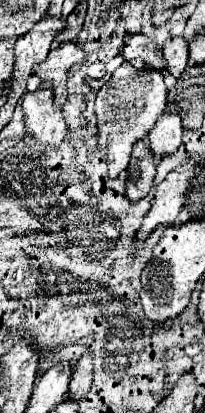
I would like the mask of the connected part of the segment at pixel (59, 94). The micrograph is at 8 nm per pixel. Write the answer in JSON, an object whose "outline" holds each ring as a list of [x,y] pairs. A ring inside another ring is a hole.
{"outline":[[[67,41],[51,49],[49,57],[35,67],[35,73],[53,85],[55,103],[57,107],[63,107],[67,99],[67,71],[75,61],[81,61],[85,57],[85,51],[79,47],[77,41]]]}

